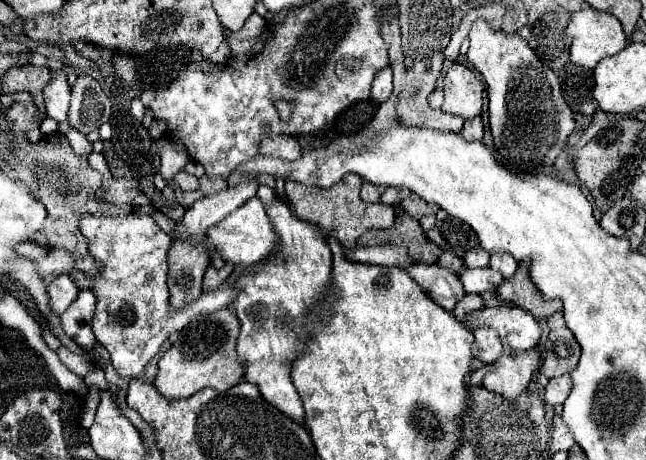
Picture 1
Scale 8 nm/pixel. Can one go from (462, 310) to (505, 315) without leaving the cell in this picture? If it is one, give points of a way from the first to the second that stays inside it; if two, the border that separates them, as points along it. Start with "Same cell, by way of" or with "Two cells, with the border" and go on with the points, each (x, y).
Two cells, with the border (468, 325), (468, 316), (471, 315), (471, 313), (474, 313), (475, 311), (483, 310), (488, 304)

